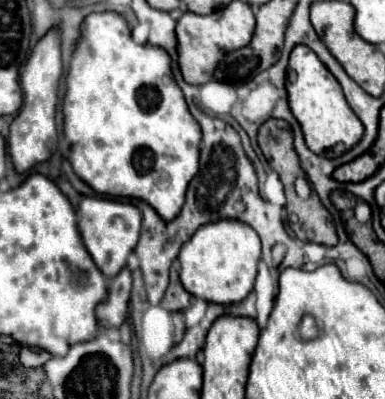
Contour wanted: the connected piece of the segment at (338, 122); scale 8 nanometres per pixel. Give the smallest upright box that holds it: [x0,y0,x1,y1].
[286,45,364,157]

